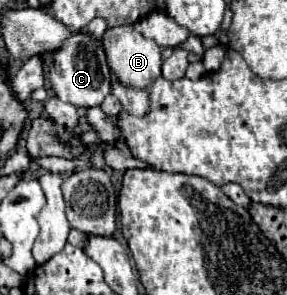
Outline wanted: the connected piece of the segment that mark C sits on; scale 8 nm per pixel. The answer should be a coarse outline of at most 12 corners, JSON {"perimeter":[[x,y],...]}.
{"perimeter":[[90,34],[54,52],[48,78],[76,108],[100,106],[112,74]]}

